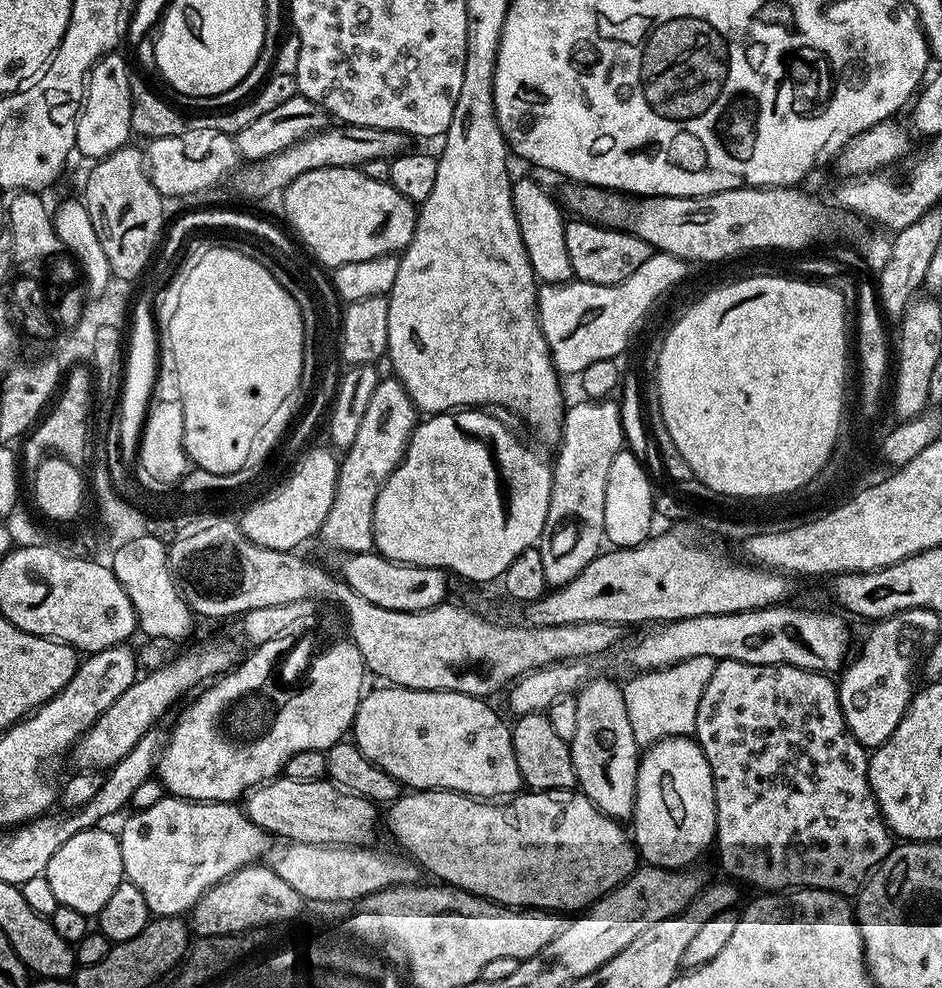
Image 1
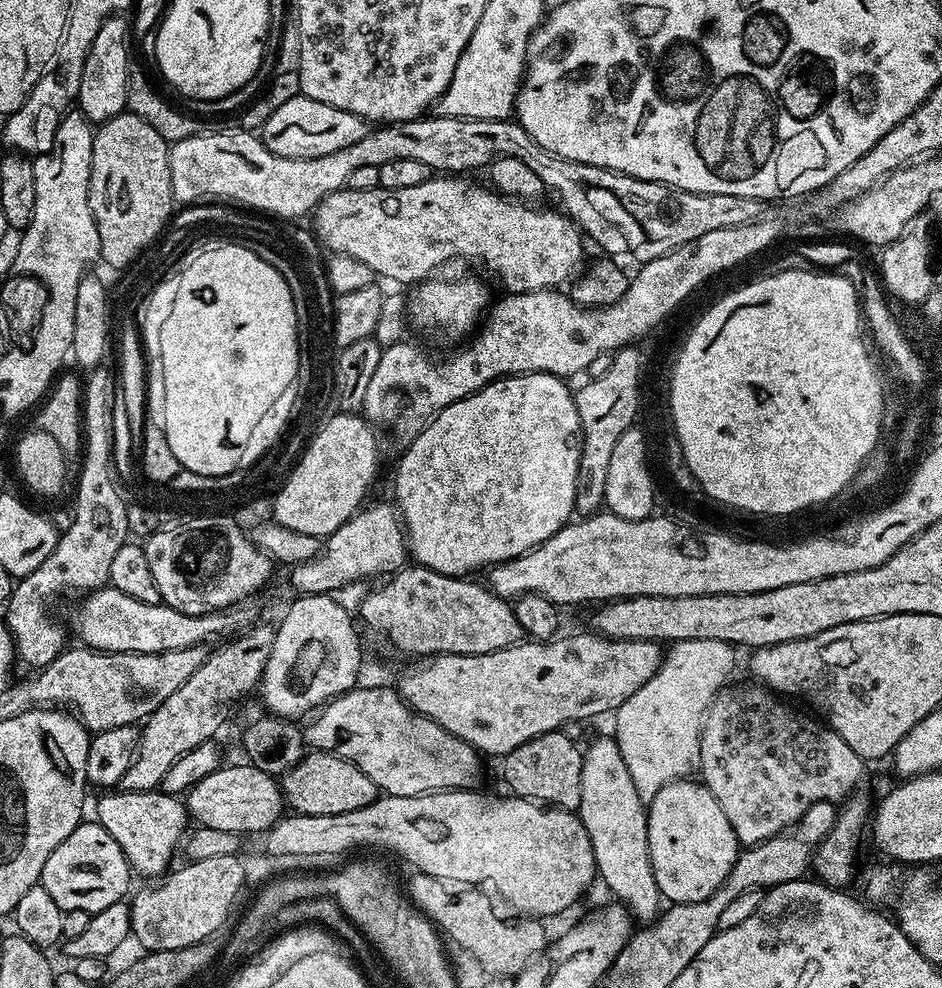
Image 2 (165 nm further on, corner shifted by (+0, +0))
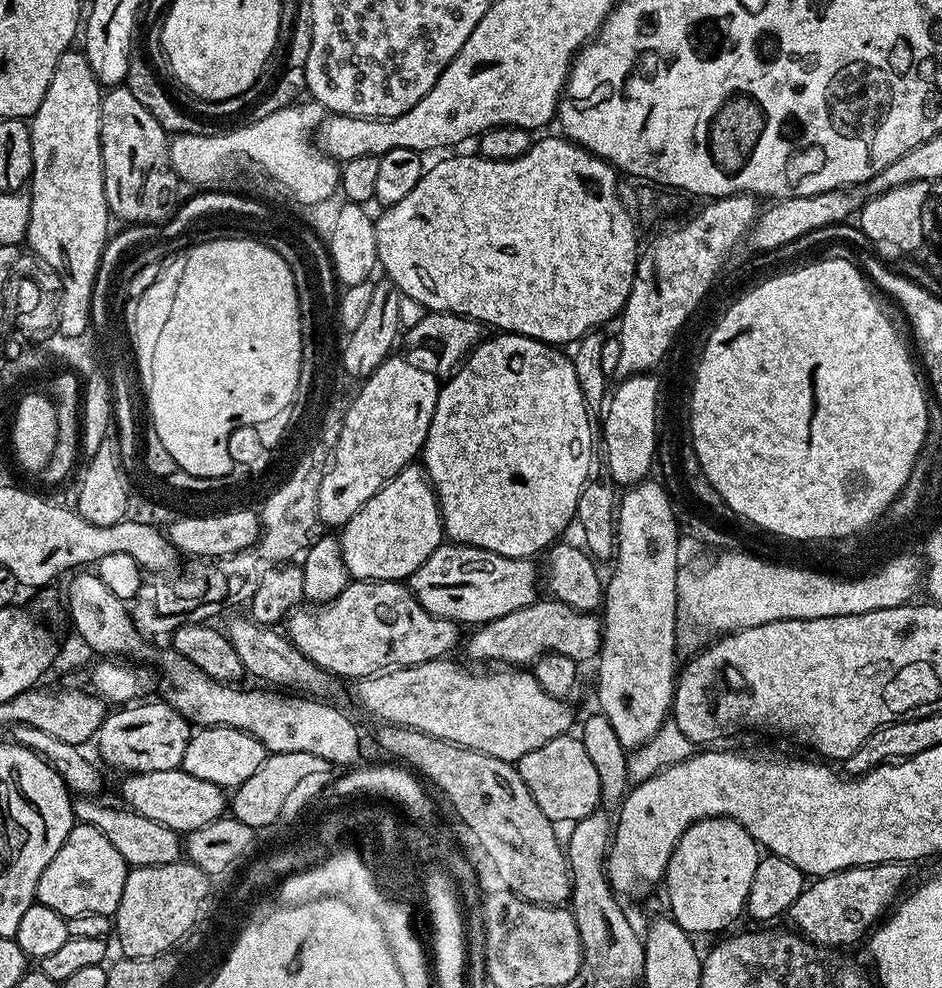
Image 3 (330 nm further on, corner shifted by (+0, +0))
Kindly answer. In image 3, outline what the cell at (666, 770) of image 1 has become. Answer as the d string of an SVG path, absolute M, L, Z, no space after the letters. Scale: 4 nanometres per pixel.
M709 816L690 825L670 854L668 868L664 871L663 887L668 887L668 904L672 907L671 919L676 921L682 931L689 934L696 932L720 932L727 924L735 922L745 911L746 894L750 894L750 882L754 882L754 870L762 849L756 839L736 820L726 816Z

